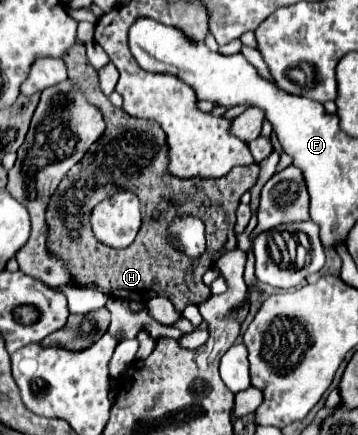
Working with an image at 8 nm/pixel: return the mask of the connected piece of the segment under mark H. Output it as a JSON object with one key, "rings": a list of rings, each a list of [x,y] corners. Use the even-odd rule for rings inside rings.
{"rings":[[[74,44],[64,54],[64,64],[68,68],[70,82],[92,106],[100,108],[106,130],[98,142],[88,148],[86,156],[62,178],[56,194],[50,198],[46,210],[46,222],[50,228],[48,252],[64,260],[76,286],[92,288],[104,292],[106,296],[112,294],[112,298],[146,302],[152,296],[166,296],[178,312],[182,312],[188,304],[208,300],[212,294],[202,282],[202,276],[214,264],[214,250],[218,260],[226,250],[236,248],[238,240],[234,234],[234,212],[240,204],[240,196],[254,186],[258,178],[258,164],[238,166],[224,178],[216,180],[174,178],[168,172],[168,146],[164,130],[152,120],[136,120],[124,110],[112,106],[108,96],[104,96],[98,86],[98,72],[88,64],[82,44]],[[120,190],[132,190],[140,198],[142,228],[128,248],[114,250],[96,240],[90,228],[90,214],[98,202]],[[178,210],[180,214],[198,216],[206,224],[206,252],[196,260],[172,250],[164,242],[166,228]]]}

